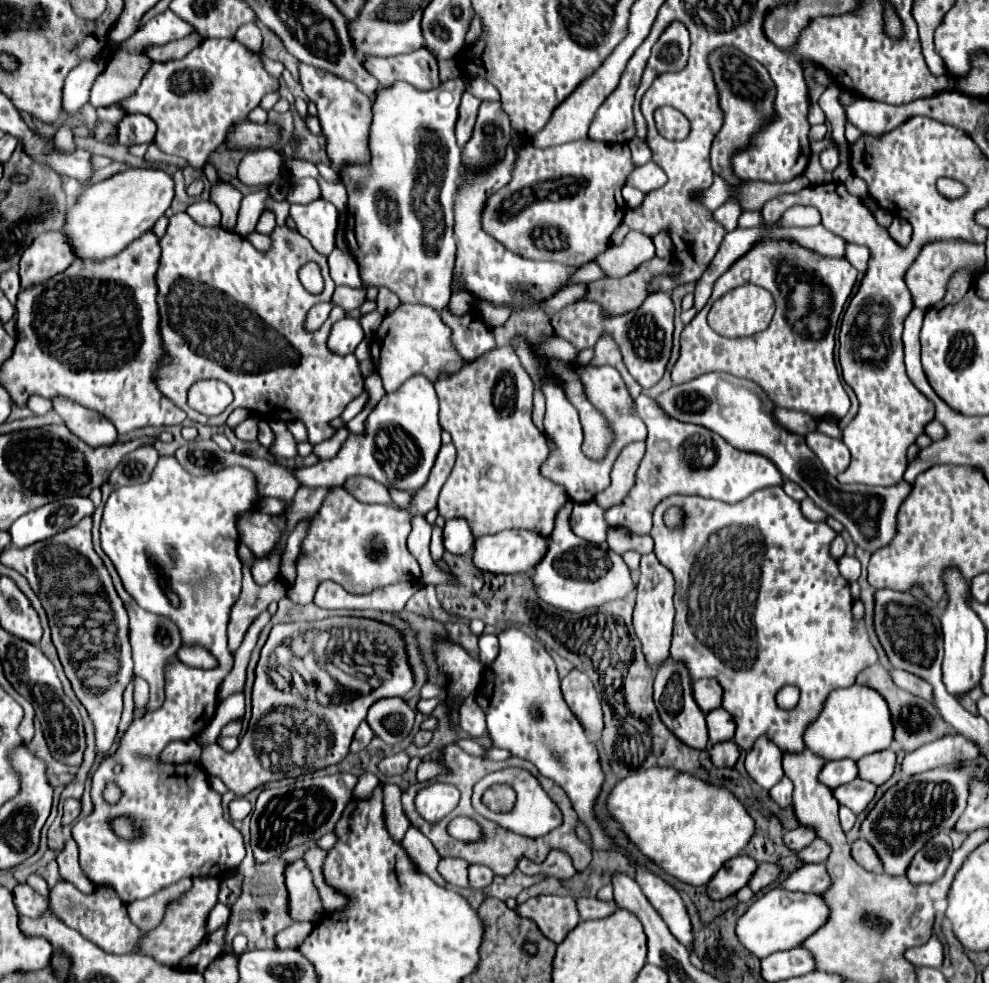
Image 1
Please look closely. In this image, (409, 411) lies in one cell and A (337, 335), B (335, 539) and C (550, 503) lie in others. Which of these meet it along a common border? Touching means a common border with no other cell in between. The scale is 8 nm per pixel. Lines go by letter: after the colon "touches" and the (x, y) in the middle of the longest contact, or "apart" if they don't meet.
A: apart
B: touches (430, 470)
C: touches (438, 403)

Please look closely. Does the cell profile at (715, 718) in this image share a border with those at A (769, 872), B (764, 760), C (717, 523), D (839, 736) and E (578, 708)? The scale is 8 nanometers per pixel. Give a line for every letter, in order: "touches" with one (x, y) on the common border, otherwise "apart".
A: apart
B: apart
C: touches (732, 719)
D: apart
E: apart

